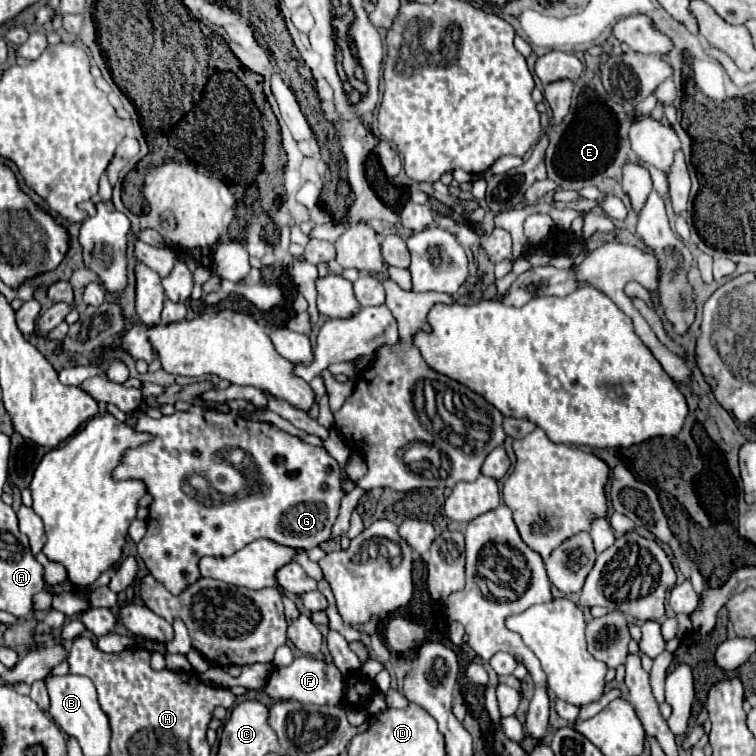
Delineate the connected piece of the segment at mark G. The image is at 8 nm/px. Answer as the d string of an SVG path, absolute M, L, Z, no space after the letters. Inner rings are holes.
M246 400L224 402L228 412L218 410L214 406L216 402L210 404L210 408L190 404L188 410L176 410L174 414L158 420L152 420L138 410L130 412L128 418L136 418L138 430L152 432L156 436L154 450L128 450L124 454L124 462L114 470L116 480L138 478L146 482L148 492L154 498L150 504L146 536L138 542L138 554L154 578L172 594L180 594L186 586L200 578L198 560L202 556L228 556L258 538L268 538L290 548L316 548L330 538L330 528L338 516L340 500L344 496L340 464L326 452L324 446L306 444L298 436L286 434L272 422L252 420L252 414L264 412L266 408L256 408ZM232 448L250 456L250 472L236 468L226 460ZM202 478L206 484L198 486Z

